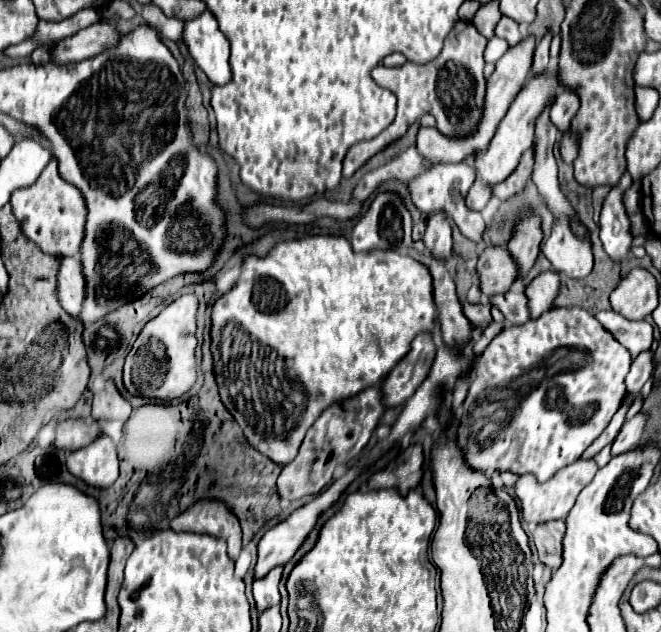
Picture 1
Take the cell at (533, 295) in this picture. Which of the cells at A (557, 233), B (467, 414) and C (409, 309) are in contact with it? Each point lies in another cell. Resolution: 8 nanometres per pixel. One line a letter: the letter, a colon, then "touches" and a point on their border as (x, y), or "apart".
A: touches (557, 270)
B: touches (541, 313)
C: apart

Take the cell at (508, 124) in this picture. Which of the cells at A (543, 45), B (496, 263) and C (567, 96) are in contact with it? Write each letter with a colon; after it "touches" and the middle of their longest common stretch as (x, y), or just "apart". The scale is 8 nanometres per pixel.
A: touches (540, 74)
B: apart
C: touches (555, 97)

